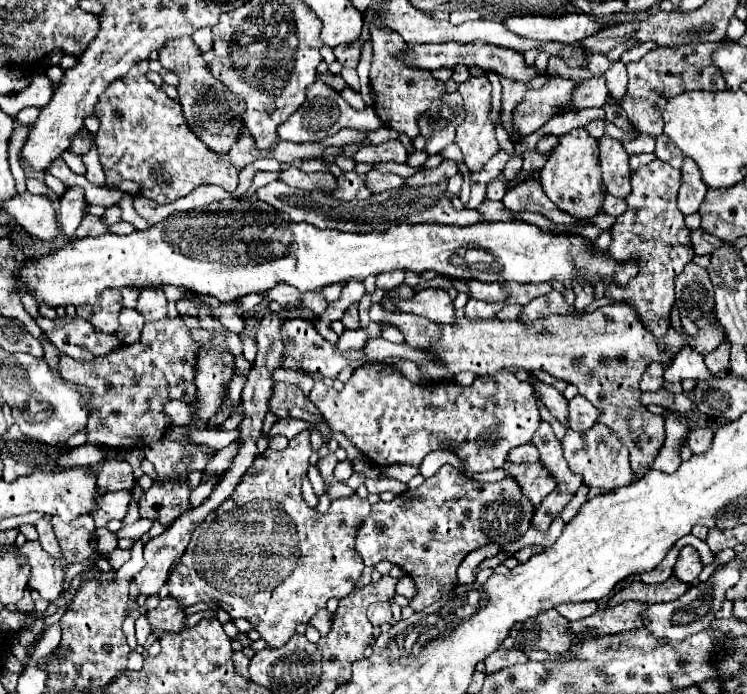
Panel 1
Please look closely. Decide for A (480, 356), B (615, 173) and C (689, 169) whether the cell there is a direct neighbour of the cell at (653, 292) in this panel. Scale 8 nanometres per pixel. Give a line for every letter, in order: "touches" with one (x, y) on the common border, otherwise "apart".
A: touches (643, 321)
B: touches (630, 186)
C: touches (677, 194)

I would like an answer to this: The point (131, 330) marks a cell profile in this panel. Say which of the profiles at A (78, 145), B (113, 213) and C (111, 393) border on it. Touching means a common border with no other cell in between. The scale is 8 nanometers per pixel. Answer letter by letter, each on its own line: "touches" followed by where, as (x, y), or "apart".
A: apart
B: apart
C: touches (138, 337)

